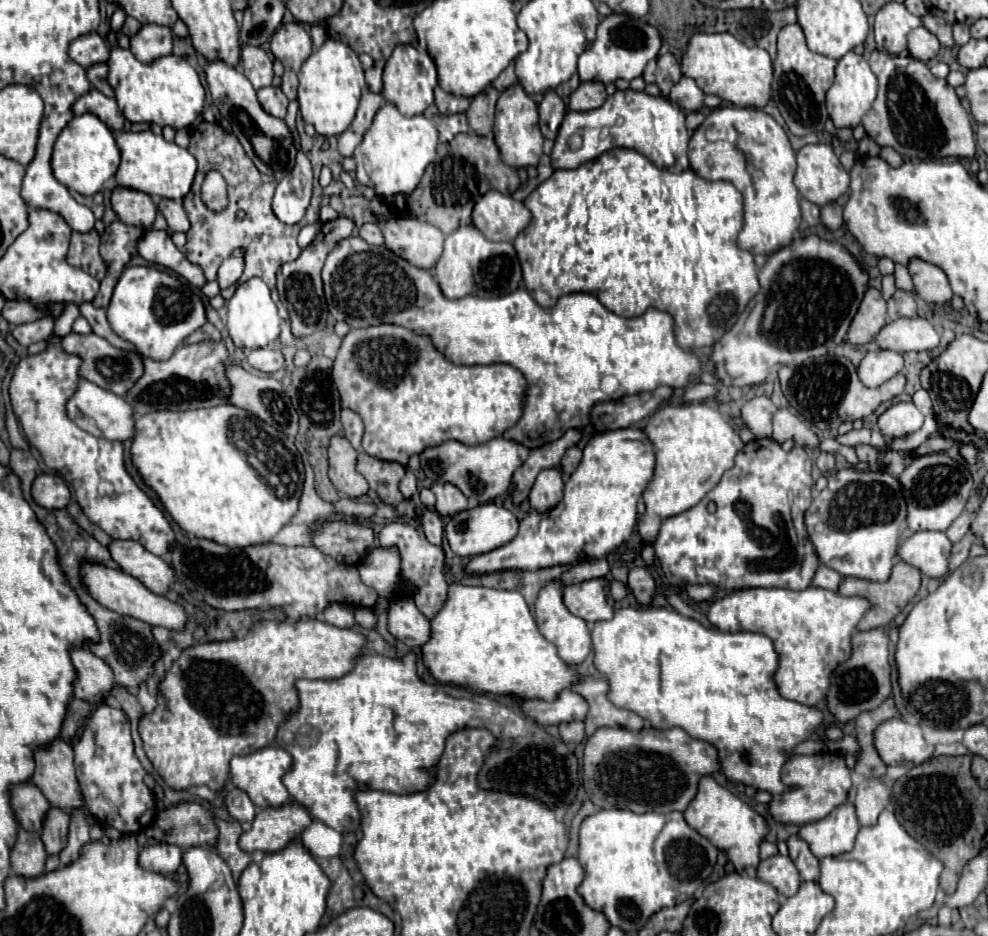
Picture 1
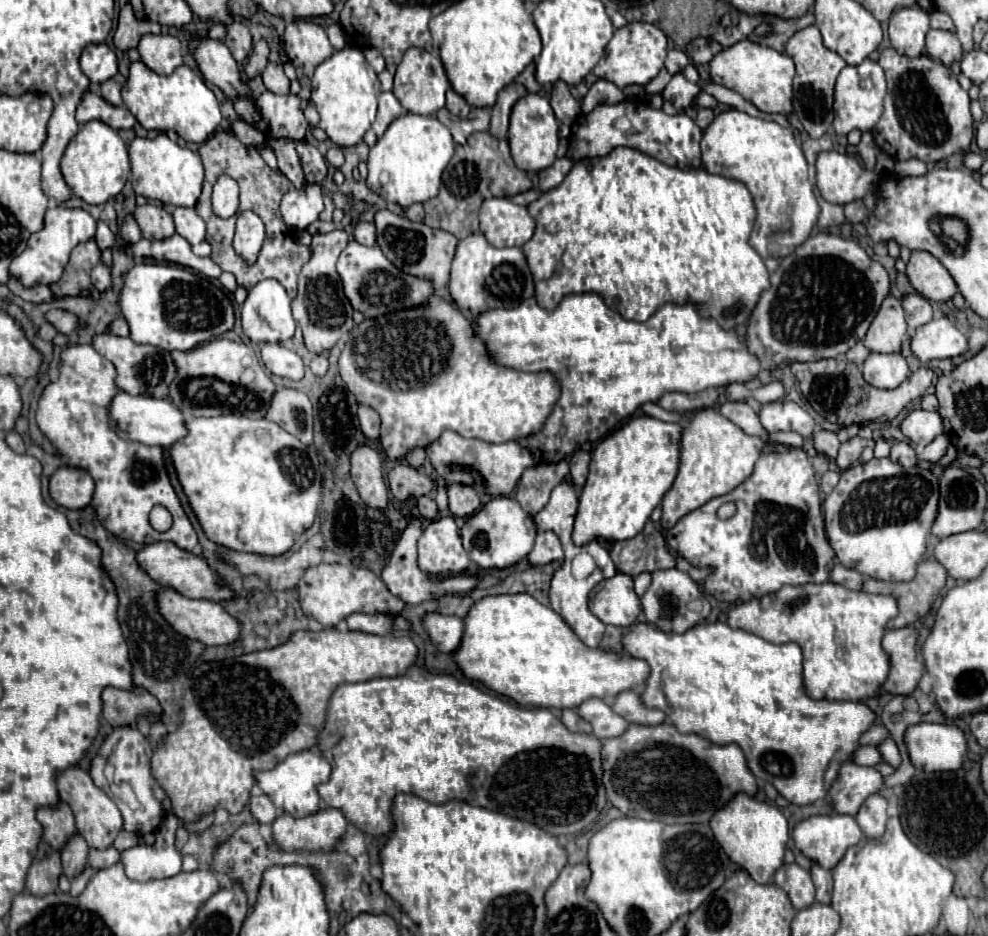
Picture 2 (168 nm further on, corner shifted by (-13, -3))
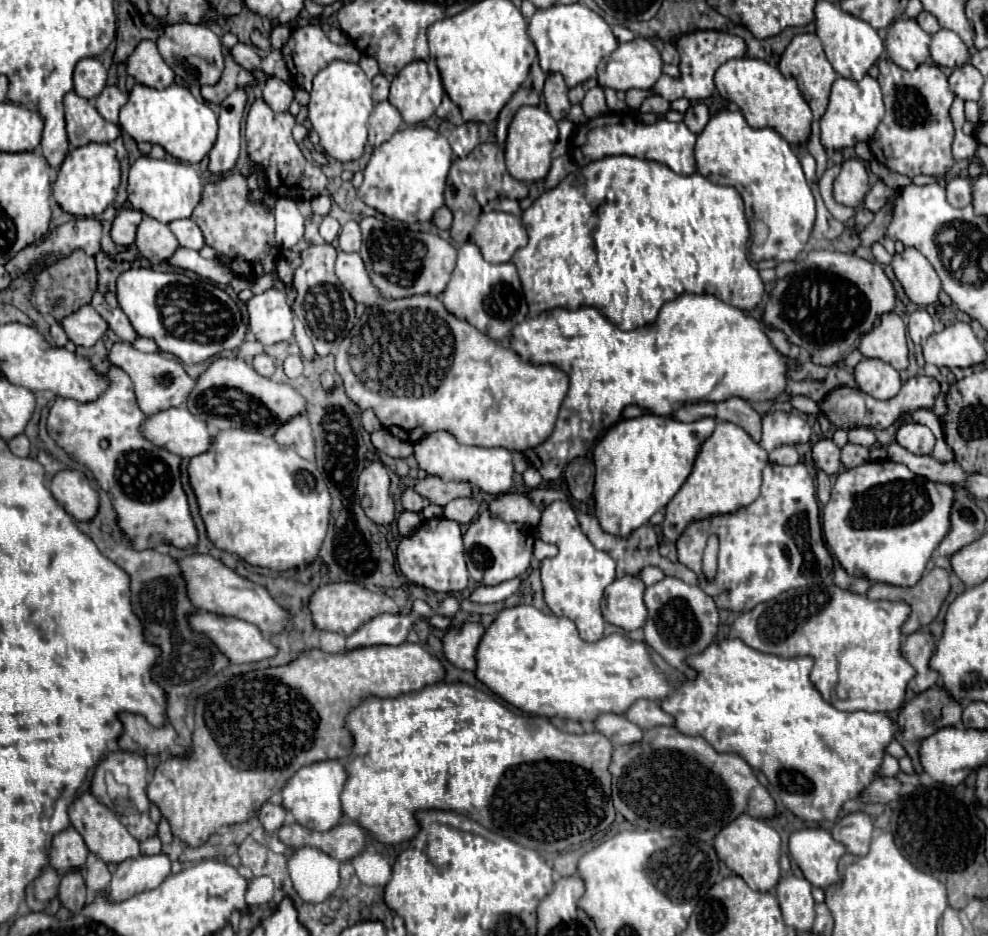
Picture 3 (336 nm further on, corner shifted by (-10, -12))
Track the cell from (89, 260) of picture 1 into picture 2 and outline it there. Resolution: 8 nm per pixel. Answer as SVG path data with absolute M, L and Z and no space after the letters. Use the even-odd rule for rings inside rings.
M89 239L85 243L79 243L73 253L71 253L71 259L61 275L61 279L51 287L53 295L55 297L77 297L83 289L89 291L89 299L93 301L99 301L99 291L93 287L91 279L89 279L89 273L91 269L101 261L101 249L97 247L95 239Z

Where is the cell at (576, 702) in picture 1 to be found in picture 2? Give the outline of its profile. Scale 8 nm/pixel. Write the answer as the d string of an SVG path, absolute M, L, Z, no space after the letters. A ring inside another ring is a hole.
M589 699L589 701L581 703L577 707L577 713L593 725L593 733L599 739L623 735L625 729L629 727L629 723L625 723L625 719L621 719L621 715L617 715L611 709L611 705L603 699Z

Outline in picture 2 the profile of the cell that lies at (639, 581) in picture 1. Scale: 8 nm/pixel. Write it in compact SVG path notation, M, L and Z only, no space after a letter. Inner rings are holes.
M679 569L653 571L653 583L641 597L641 605L647 617L647 623L665 633L685 633L689 631L689 627L695 627L701 621L705 621L711 613L711 605L701 593L699 585Z

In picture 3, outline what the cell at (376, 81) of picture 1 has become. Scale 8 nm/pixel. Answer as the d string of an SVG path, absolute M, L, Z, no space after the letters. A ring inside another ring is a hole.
M378 74L374 80L374 102L382 102L382 100L388 100L388 88L390 88L390 82L382 76L382 74Z

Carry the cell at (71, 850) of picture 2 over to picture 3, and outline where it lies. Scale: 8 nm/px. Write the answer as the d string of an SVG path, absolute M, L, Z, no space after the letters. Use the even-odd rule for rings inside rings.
M72 870L62 876L60 882L60 900L62 906L66 906L72 912L80 912L86 904L86 884L80 870Z

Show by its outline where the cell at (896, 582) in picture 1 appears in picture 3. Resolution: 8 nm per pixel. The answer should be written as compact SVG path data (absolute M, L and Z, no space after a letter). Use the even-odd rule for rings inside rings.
M932 568L926 572L920 582L912 588L898 588L890 584L872 584L868 590L870 600L900 600L906 602L912 610L908 620L902 626L902 634L908 636L918 628L930 624L942 602L950 592L950 574L942 568Z

